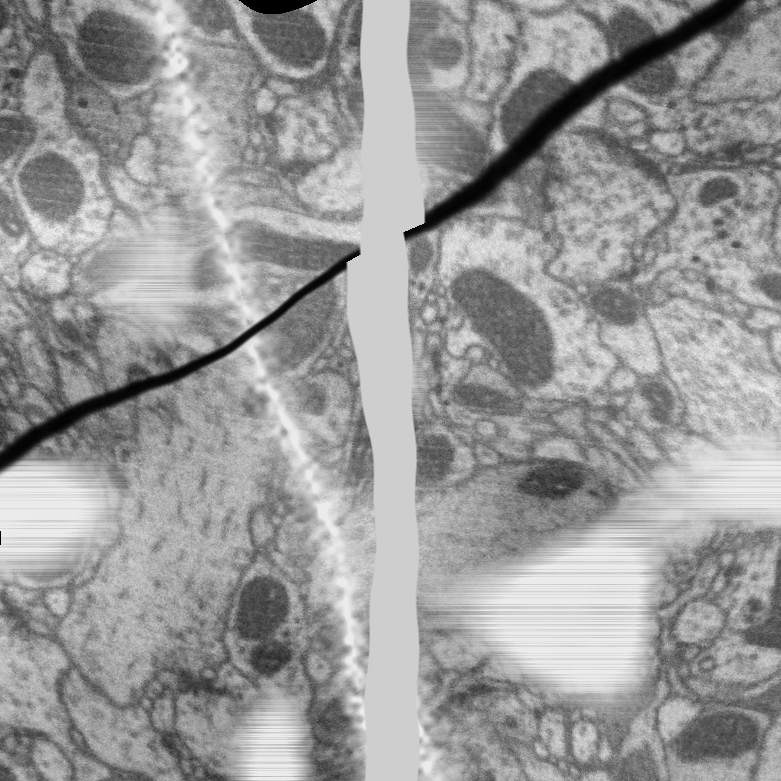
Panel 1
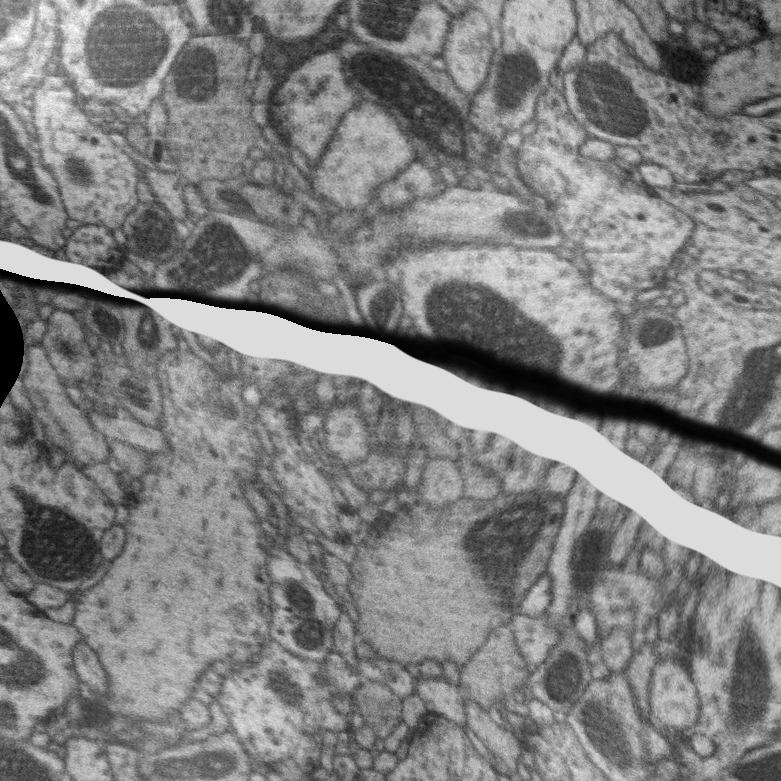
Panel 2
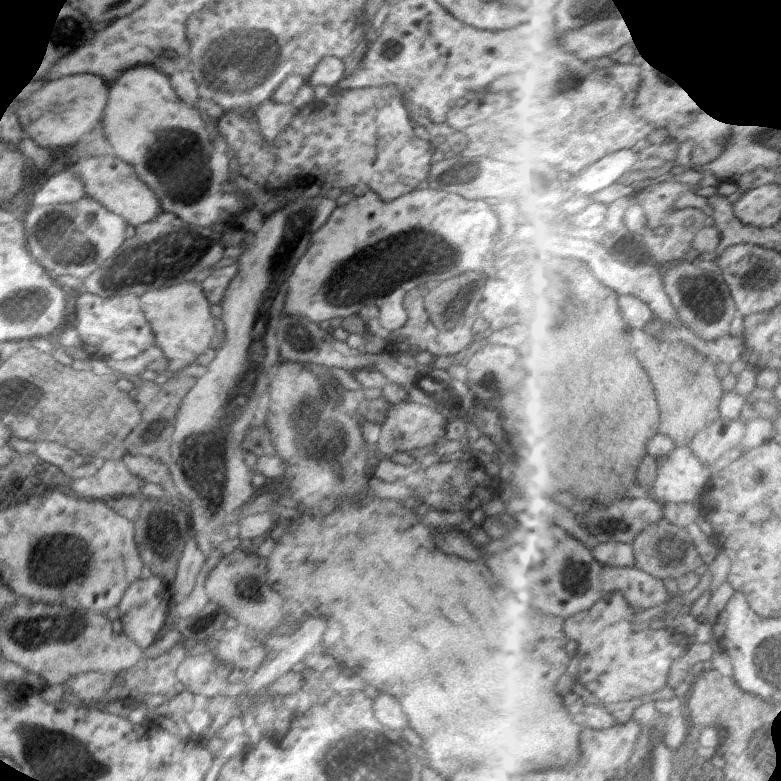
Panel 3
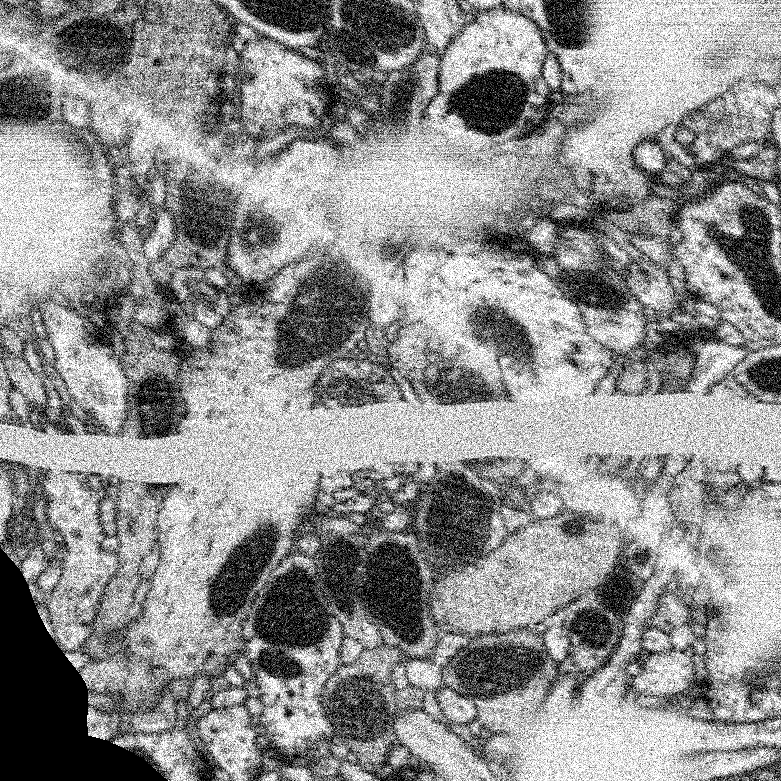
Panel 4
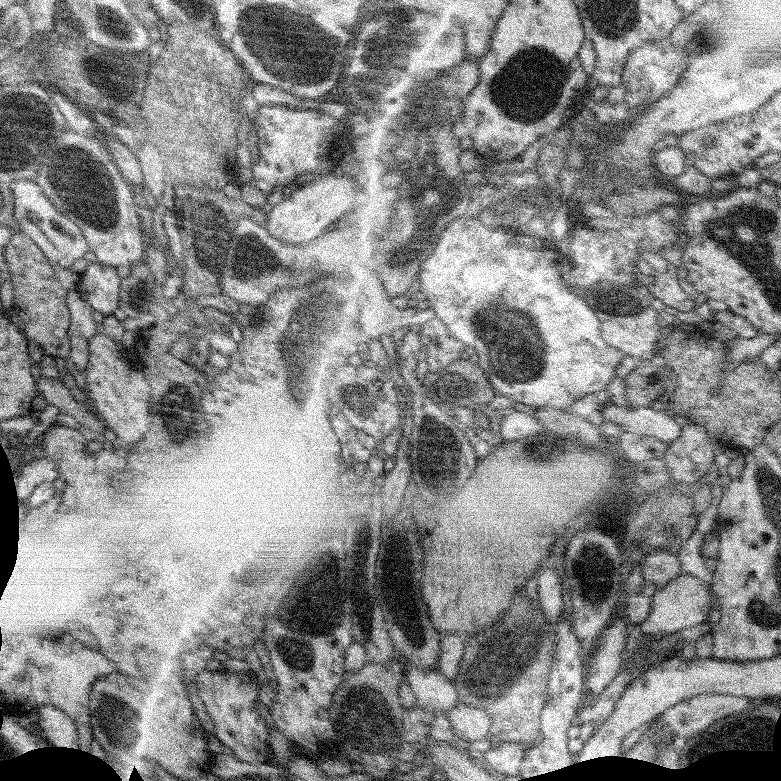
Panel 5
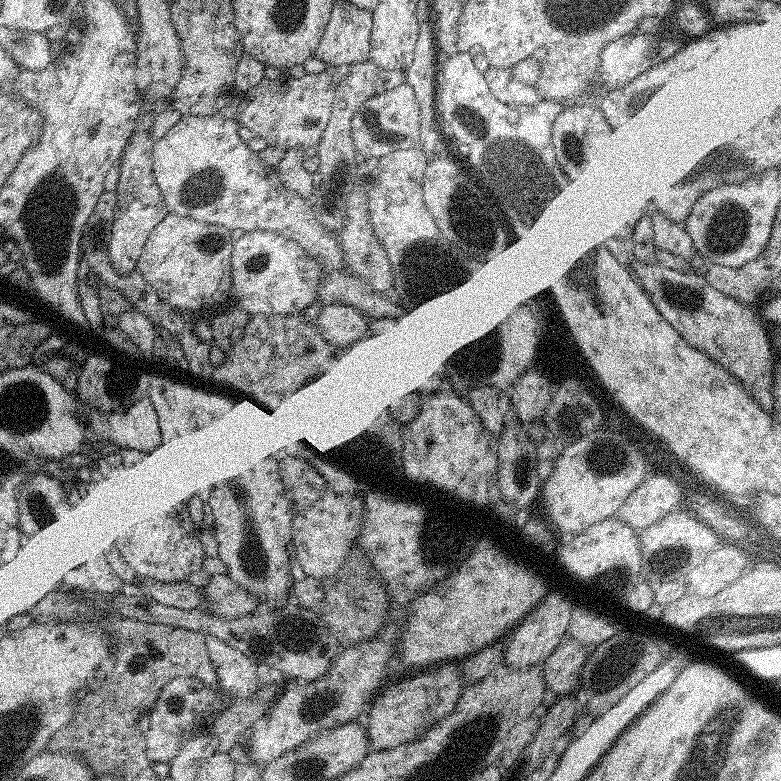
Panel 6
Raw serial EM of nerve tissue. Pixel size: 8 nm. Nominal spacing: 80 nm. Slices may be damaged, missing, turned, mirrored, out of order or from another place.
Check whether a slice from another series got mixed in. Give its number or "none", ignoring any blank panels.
6

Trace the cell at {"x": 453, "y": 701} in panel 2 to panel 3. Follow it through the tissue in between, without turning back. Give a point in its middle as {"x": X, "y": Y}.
{"x": 679, "y": 479}

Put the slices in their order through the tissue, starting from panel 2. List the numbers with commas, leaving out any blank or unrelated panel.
2, 3, 1, 5, 4

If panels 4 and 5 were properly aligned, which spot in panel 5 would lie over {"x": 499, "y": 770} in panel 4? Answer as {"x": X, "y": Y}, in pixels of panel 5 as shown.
{"x": 509, "y": 778}

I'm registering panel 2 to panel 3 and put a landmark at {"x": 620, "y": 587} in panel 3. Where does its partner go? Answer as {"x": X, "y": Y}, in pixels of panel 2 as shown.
{"x": 328, "y": 684}

